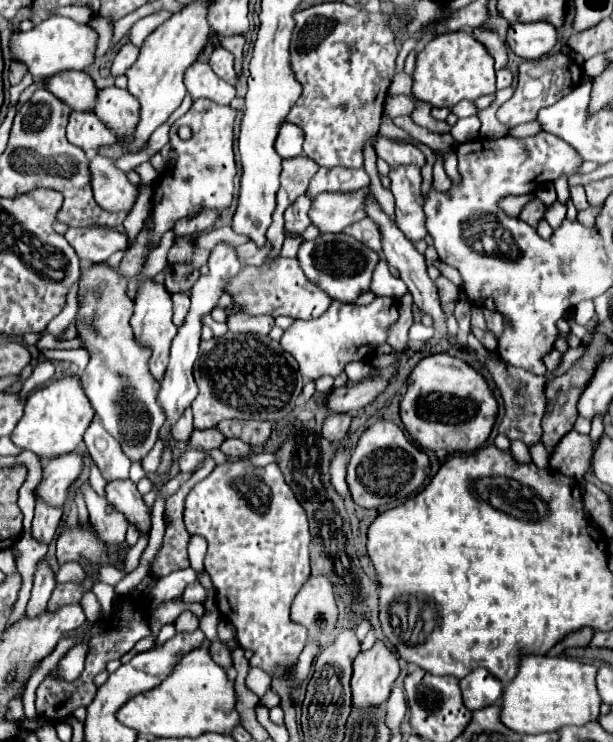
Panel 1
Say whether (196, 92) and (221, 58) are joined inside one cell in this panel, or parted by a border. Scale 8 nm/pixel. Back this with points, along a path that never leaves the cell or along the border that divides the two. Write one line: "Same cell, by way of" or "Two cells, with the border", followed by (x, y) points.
Two cells, with the border (207, 58), (208, 64), (212, 67), (212, 70), (220, 78), (222, 78), (222, 80), (225, 80), (229, 83), (234, 83)

